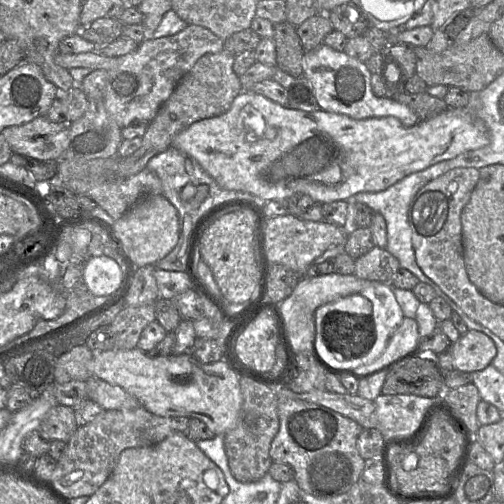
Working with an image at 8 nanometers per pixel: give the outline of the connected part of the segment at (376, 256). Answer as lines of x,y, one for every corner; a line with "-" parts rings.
375,246
355,261
354,275
372,282
390,283
400,268
398,259
384,248

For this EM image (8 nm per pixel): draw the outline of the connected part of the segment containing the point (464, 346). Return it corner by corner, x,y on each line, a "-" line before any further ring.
469,330
453,344
453,369
473,373
492,364
497,348
482,332

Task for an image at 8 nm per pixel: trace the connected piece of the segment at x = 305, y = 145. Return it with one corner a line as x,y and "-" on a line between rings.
242,90
242,92
234,99
227,112
219,116
201,119
192,123
174,137
171,147
178,149
197,161
199,165
218,183
218,185
224,189
248,192
265,202
270,200
285,202
294,194
307,194
313,198
315,203
323,204
338,200
351,201
353,196
360,192
384,191
412,173
425,170
438,162
455,158
464,152
485,147
489,142
490,138
487,131
484,129
482,124
468,110
466,110
466,107
464,109
448,108
446,111
429,120
419,121
414,126
406,127
393,116
357,120
344,114
337,114
324,110
306,112
281,106
267,97
251,90

